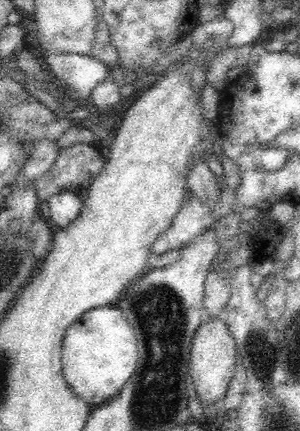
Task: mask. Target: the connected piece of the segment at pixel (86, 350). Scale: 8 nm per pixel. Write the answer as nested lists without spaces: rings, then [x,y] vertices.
[[[117,307],[92,309],[89,315],[83,315],[75,323],[71,323],[62,342],[61,364],[65,382],[69,390],[89,407],[99,407],[106,402],[111,402],[135,374],[139,361],[136,335],[131,324],[127,323],[125,316]]]

